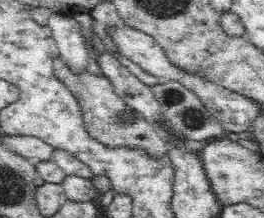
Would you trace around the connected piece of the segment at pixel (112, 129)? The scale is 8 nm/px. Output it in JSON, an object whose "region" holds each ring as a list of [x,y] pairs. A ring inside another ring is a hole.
{"region":[[[59,53],[51,58],[53,72],[63,80],[69,90],[74,92],[84,115],[86,128],[92,136],[102,141],[103,144],[111,144],[111,147],[139,148],[147,150],[151,155],[158,156],[167,154],[170,145],[164,141],[157,127],[125,104],[125,101],[115,91],[113,82],[105,74],[91,73],[89,68],[81,68],[75,72],[75,68],[71,68],[71,63],[67,62]]]}

